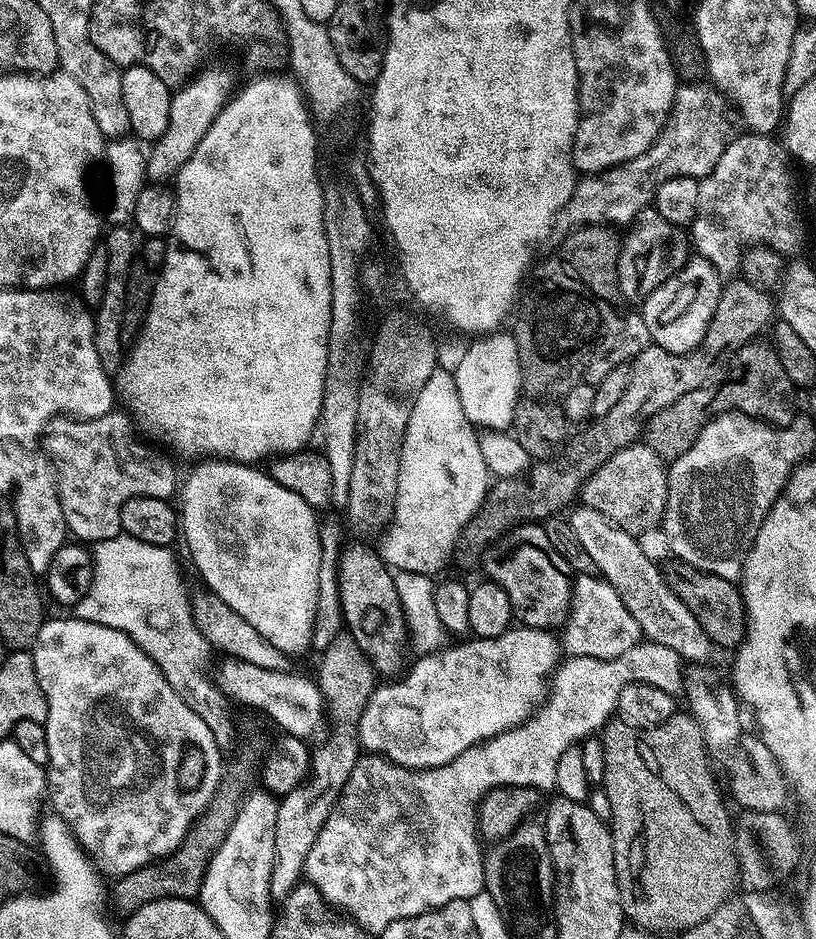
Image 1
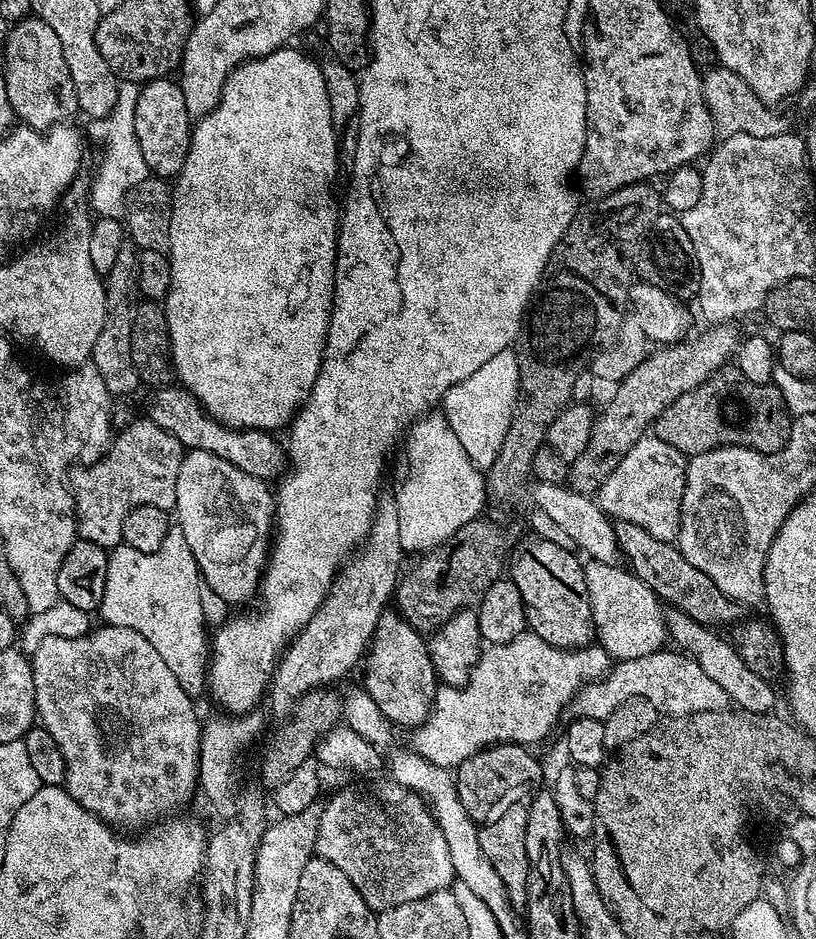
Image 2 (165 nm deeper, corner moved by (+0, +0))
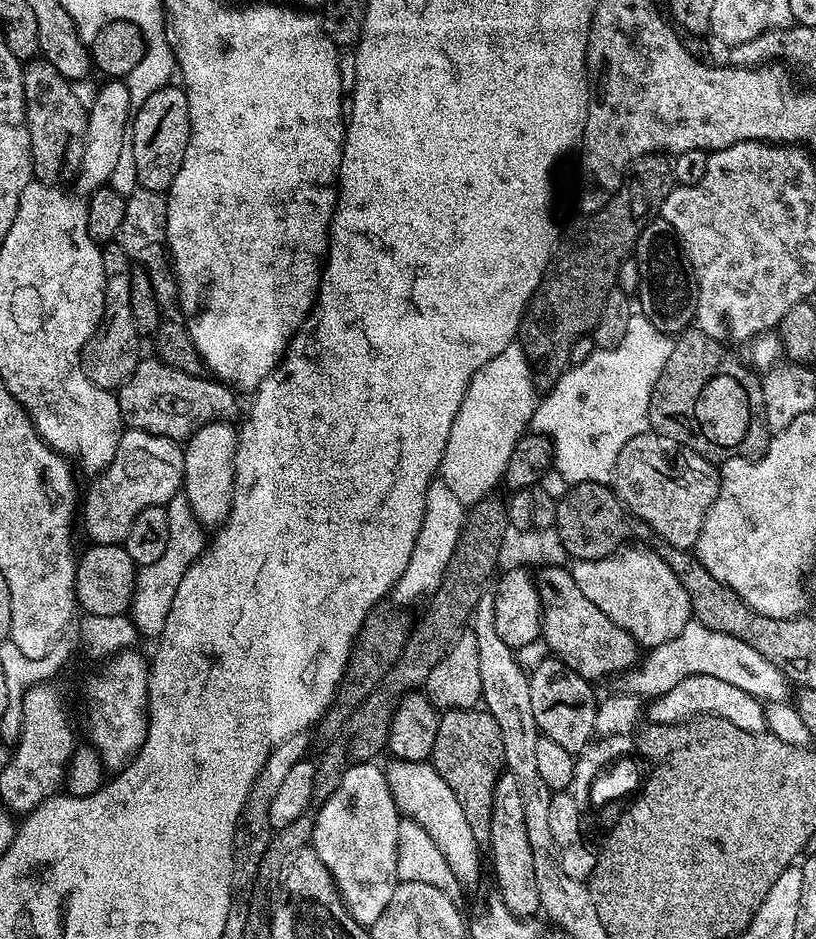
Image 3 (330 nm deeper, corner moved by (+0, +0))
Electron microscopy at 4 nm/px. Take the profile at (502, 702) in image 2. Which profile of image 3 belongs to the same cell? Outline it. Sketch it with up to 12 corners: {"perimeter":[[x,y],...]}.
{"perimeter":[[695,618],[615,681],[655,698],[710,674],[761,702],[790,681],[758,650]]}

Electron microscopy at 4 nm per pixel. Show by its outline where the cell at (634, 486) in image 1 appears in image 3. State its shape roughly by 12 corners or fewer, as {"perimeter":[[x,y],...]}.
{"perimeter":[[651,430],[618,454],[614,491],[691,549],[720,493],[713,461]]}

